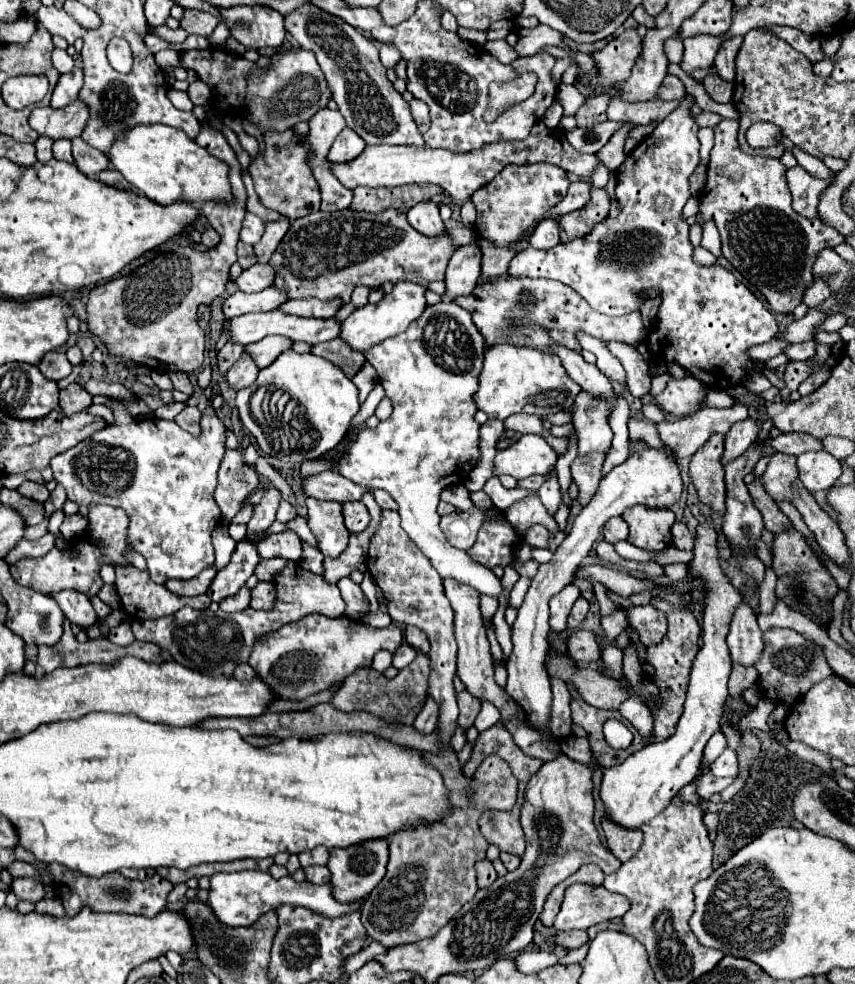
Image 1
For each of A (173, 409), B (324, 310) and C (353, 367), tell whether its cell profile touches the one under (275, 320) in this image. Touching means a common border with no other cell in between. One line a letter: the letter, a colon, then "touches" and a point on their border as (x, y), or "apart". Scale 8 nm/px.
A: apart
B: touches (302, 316)
C: touches (325, 341)

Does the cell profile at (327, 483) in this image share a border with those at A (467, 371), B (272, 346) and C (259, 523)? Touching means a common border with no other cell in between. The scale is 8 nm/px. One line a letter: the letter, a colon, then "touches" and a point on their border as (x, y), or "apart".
A: touches (354, 481)
B: apart
C: apart

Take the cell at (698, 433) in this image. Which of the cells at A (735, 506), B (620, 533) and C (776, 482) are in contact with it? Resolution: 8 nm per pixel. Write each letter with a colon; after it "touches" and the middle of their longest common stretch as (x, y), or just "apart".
A: apart
B: apart
C: apart

